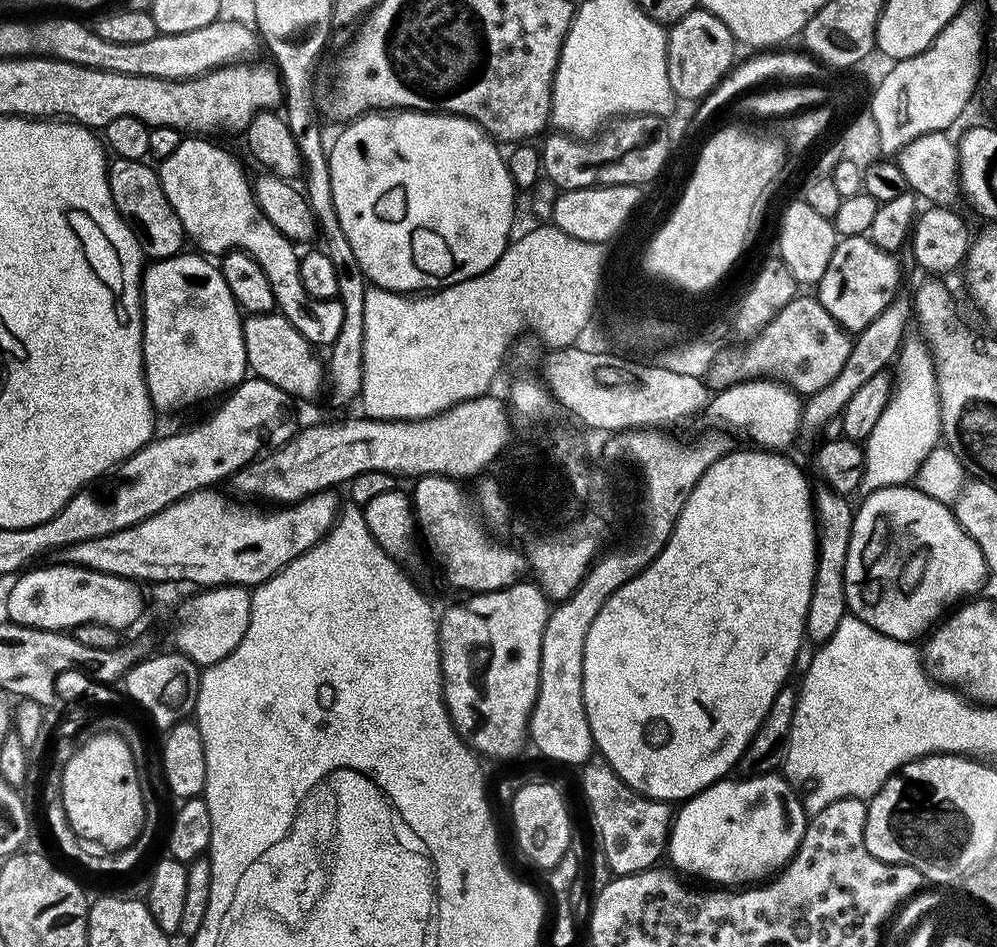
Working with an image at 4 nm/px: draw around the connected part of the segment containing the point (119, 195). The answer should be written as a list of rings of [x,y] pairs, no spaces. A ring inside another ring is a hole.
[[[113,159],[108,168],[108,189],[112,192],[112,201],[120,215],[132,225],[133,232],[139,236],[145,257],[165,260],[180,255],[186,244],[184,227],[163,193],[155,167],[151,168],[148,162],[138,160]]]

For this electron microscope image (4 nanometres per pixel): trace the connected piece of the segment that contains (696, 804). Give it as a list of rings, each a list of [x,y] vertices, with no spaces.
[[[765,772],[762,776],[732,779],[719,780],[696,796],[683,801],[675,809],[672,833],[668,836],[666,849],[667,859],[672,859],[671,867],[677,873],[685,877],[697,876],[700,880],[709,880],[712,883],[709,885],[723,886],[728,890],[755,886],[785,868],[794,858],[810,819],[796,789],[783,775]]]

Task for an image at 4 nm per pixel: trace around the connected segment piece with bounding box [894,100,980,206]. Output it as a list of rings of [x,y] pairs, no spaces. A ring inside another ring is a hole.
[[[972,101],[963,108],[962,114],[940,131],[930,131],[916,136],[907,141],[900,153],[894,156],[899,164],[902,174],[906,178],[909,189],[915,192],[917,197],[925,198],[934,206],[953,205],[957,197],[961,195],[959,185],[959,145],[965,130],[979,123],[978,102]]]

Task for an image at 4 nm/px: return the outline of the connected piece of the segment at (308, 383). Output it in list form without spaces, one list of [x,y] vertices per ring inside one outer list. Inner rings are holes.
[[[279,311],[258,312],[243,317],[246,358],[253,377],[278,386],[293,398],[312,400],[326,388],[326,364],[312,343]]]

